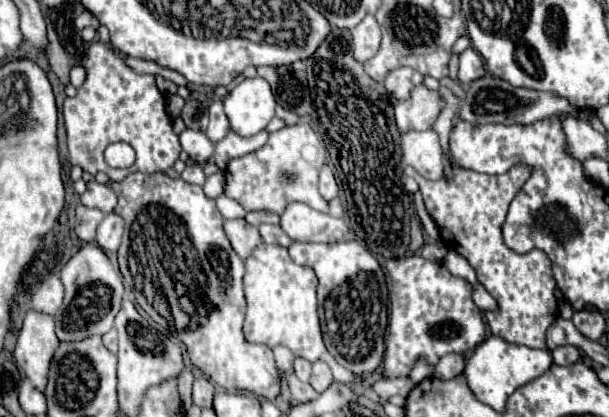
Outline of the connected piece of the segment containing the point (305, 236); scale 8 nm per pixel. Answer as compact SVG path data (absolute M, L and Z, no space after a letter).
M298 201L286 207L280 227L290 239L300 243L344 243L344 237L348 233L348 227L342 219L320 213Z

